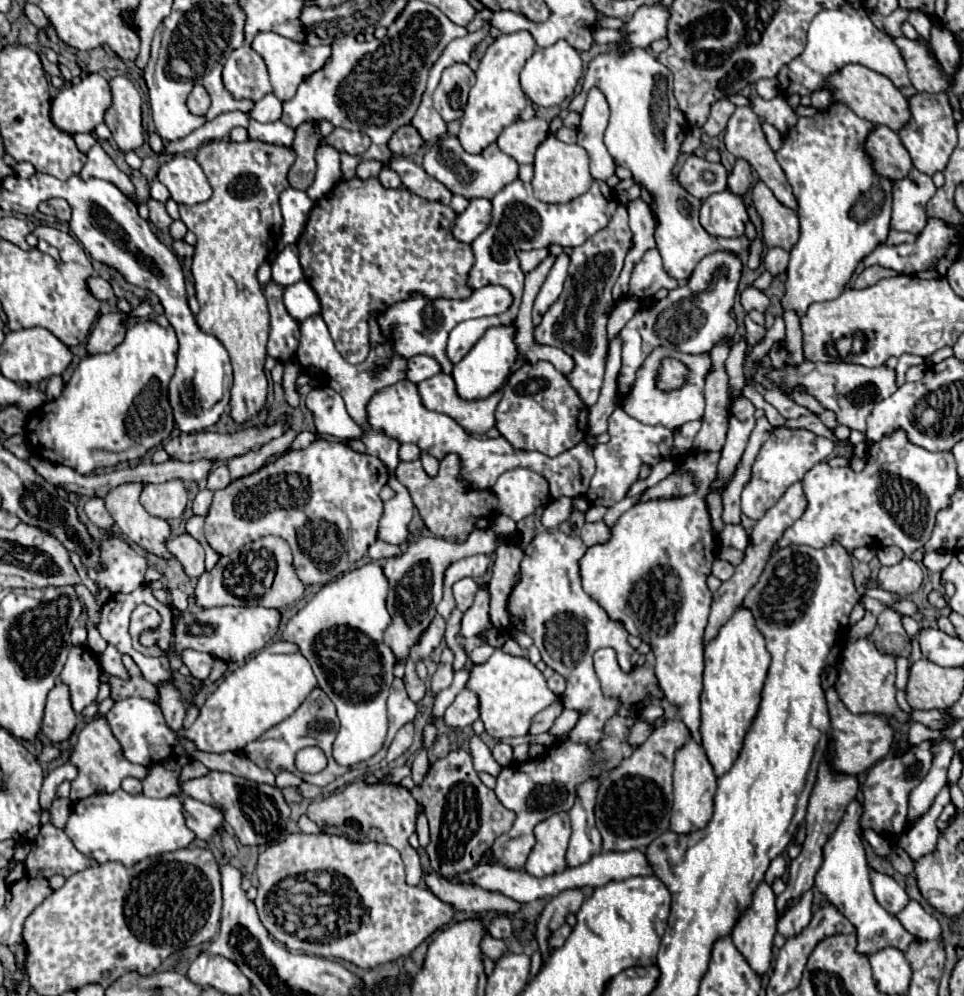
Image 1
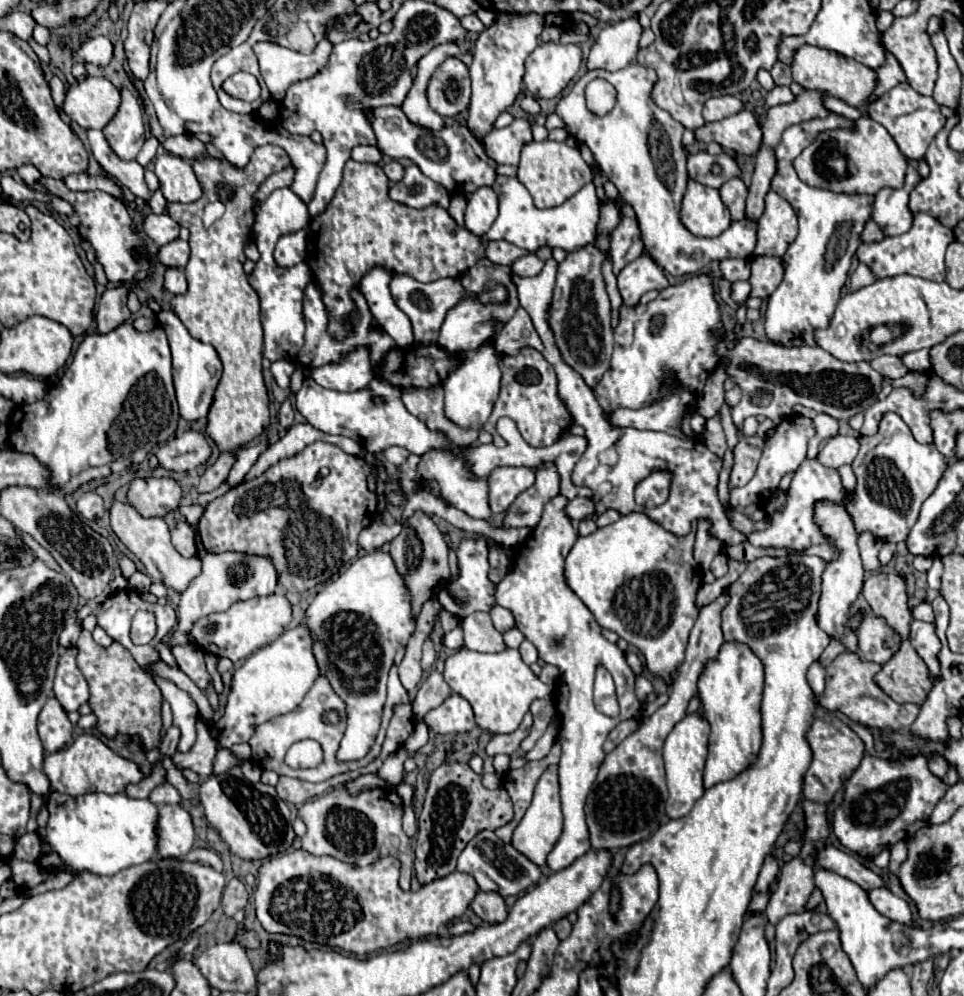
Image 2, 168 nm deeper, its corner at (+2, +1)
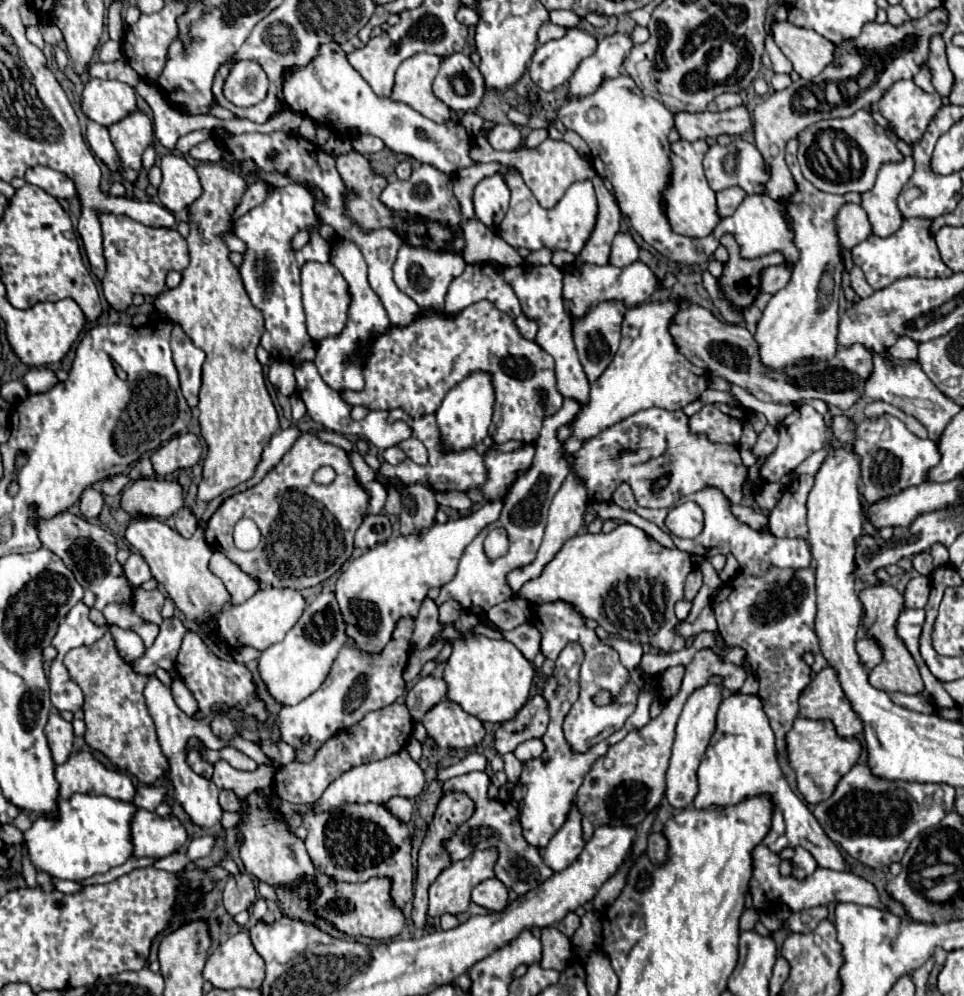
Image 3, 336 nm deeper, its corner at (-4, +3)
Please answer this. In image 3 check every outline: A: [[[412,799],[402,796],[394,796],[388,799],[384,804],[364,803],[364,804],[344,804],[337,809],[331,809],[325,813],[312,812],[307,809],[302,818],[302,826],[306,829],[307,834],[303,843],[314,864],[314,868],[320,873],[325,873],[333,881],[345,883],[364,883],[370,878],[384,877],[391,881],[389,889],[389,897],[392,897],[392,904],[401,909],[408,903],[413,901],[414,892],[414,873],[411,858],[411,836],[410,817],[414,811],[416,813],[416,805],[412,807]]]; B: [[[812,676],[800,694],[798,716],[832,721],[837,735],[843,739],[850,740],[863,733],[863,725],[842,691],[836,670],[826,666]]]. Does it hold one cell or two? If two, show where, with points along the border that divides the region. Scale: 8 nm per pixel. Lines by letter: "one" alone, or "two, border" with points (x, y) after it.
A: two, border (383, 804), (393, 816), (409, 825)
B: one

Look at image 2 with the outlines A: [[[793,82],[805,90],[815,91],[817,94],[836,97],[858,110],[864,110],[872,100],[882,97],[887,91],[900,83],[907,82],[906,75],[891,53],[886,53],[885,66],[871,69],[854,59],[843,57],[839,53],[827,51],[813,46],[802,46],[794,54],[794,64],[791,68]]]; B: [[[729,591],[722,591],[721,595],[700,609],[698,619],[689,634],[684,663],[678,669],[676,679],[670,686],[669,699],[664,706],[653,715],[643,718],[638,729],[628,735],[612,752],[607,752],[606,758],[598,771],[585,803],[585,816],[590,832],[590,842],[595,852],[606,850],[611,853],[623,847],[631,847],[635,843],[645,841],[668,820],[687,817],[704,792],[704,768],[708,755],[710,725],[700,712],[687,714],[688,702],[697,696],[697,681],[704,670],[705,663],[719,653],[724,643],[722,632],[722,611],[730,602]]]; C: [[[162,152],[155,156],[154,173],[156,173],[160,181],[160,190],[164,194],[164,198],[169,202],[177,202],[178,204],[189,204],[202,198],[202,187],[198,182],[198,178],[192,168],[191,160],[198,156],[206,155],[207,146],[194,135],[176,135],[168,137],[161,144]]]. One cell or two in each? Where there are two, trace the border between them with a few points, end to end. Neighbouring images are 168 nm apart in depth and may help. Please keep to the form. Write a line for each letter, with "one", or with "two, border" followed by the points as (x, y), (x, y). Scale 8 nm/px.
A: two, border (875, 69), (877, 84), (873, 91), (872, 99)
B: two, border (687, 714), (671, 729), (662, 745), (665, 783), (668, 792), (664, 810), (669, 819)
C: two, border (162, 151), (177, 154), (189, 161)

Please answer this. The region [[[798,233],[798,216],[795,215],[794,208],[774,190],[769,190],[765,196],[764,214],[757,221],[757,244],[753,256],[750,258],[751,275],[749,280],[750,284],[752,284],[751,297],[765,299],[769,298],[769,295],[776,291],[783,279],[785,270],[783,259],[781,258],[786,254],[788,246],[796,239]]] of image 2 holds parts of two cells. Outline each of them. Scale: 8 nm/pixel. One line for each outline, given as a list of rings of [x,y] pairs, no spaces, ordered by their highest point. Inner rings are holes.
[[[769,190],[764,214],[757,221],[757,244],[753,256],[783,257],[799,233],[798,216],[782,196]]]
[[[751,256],[751,297],[769,298],[783,279],[785,266],[781,257]]]

